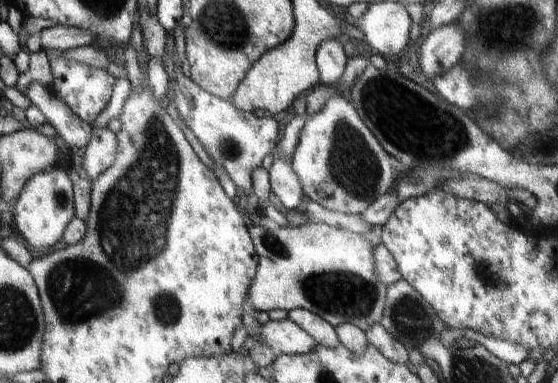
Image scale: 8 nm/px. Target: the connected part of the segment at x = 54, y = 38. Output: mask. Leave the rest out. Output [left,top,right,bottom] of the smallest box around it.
[40,25,94,51]

